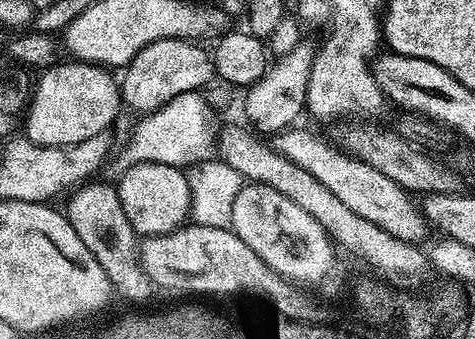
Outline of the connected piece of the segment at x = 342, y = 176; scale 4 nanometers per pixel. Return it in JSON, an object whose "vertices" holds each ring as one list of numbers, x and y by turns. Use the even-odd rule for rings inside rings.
{"vertices":[[293,127,275,137,274,147,277,152,297,163,303,170,309,171,323,186,339,198,350,210,362,218,371,219,382,230,389,231,398,239,419,245,428,236,430,223,424,215,421,205,415,204,413,197,398,182,386,178,382,170,374,170,357,156,350,156,335,143,327,144,320,136,307,132,304,128]]}

